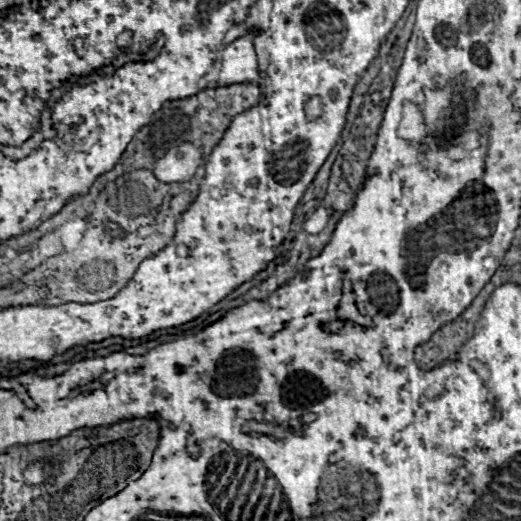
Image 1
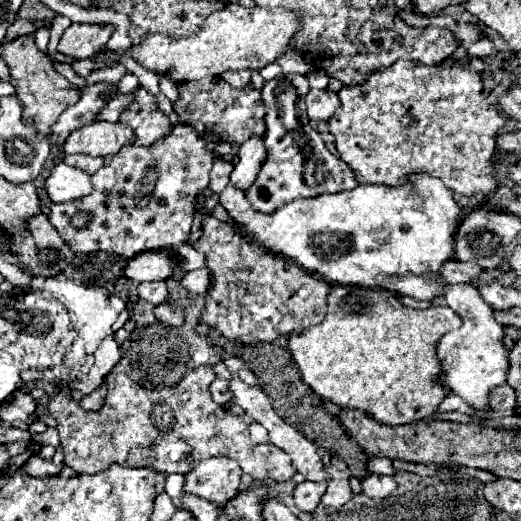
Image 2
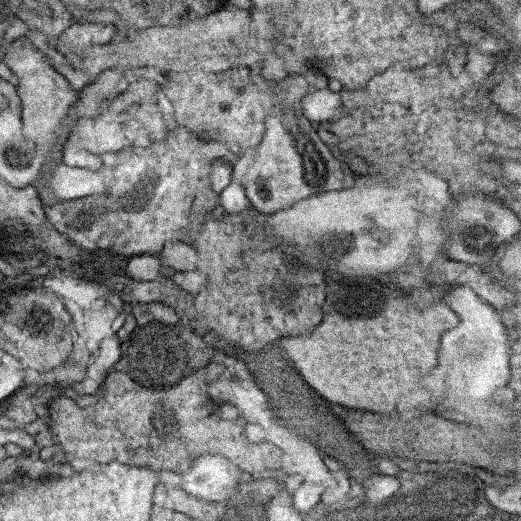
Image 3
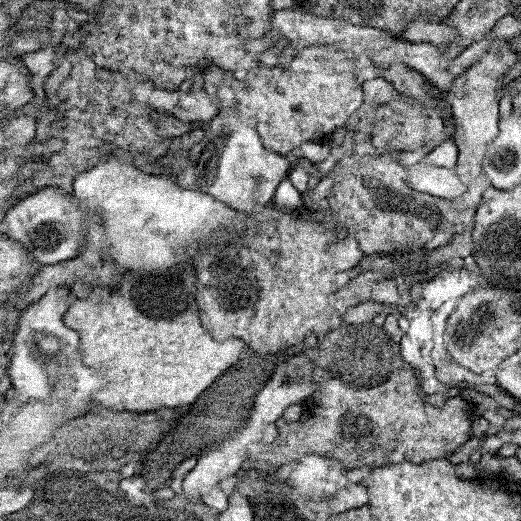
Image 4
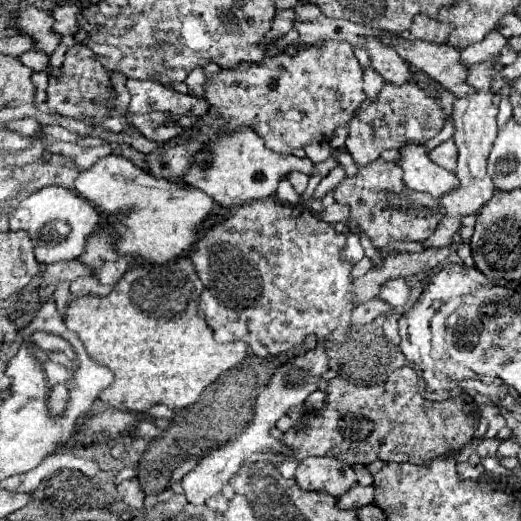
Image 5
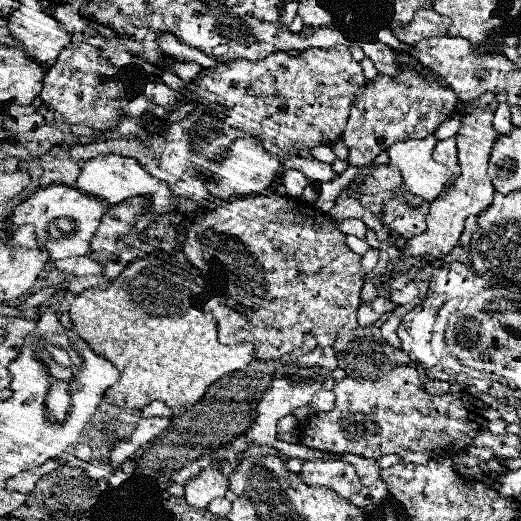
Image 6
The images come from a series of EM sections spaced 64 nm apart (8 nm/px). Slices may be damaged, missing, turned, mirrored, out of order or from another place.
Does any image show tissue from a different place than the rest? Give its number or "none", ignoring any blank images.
1

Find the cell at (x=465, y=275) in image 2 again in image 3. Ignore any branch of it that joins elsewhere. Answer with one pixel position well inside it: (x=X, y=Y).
(x=445, y=272)

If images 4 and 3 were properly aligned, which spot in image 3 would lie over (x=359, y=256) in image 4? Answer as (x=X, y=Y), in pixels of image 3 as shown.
(x=161, y=256)

